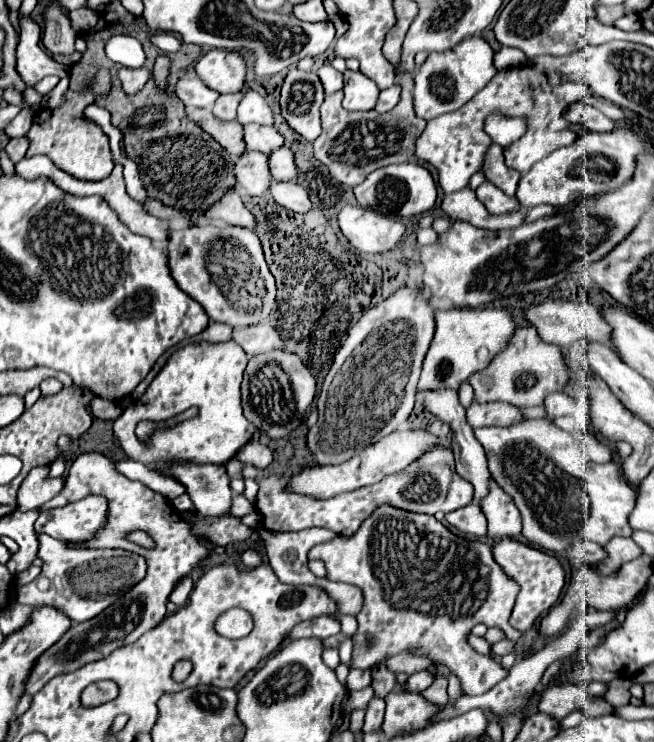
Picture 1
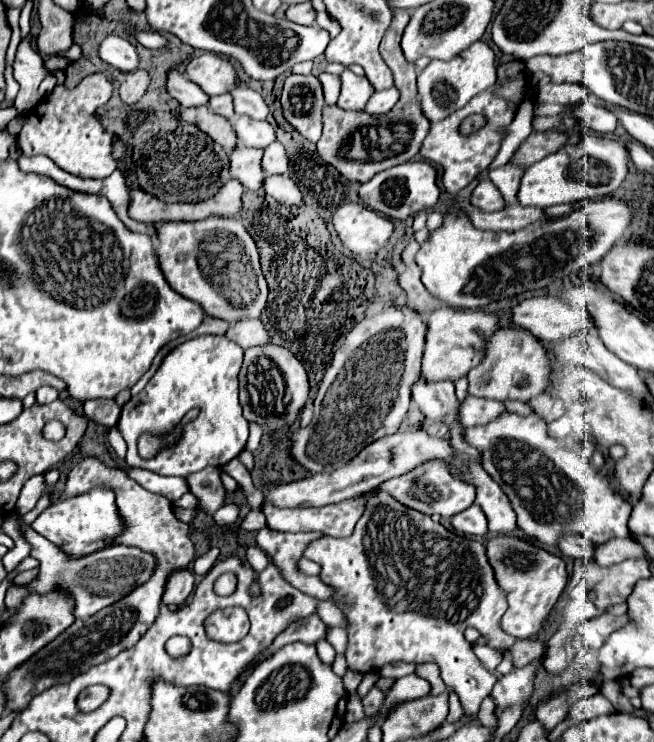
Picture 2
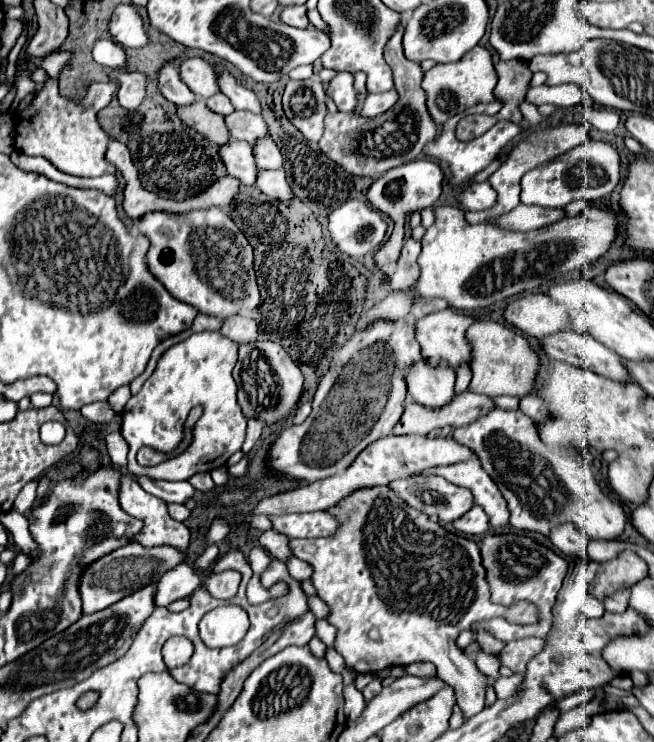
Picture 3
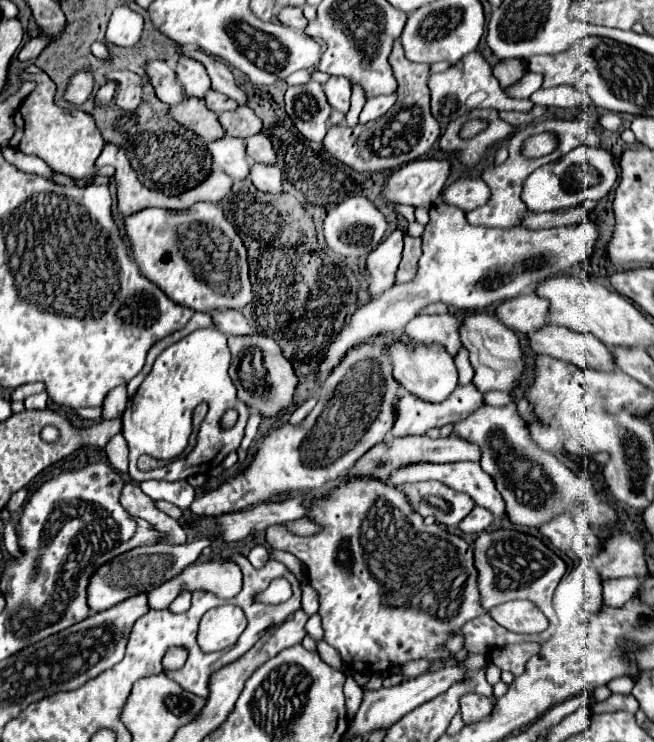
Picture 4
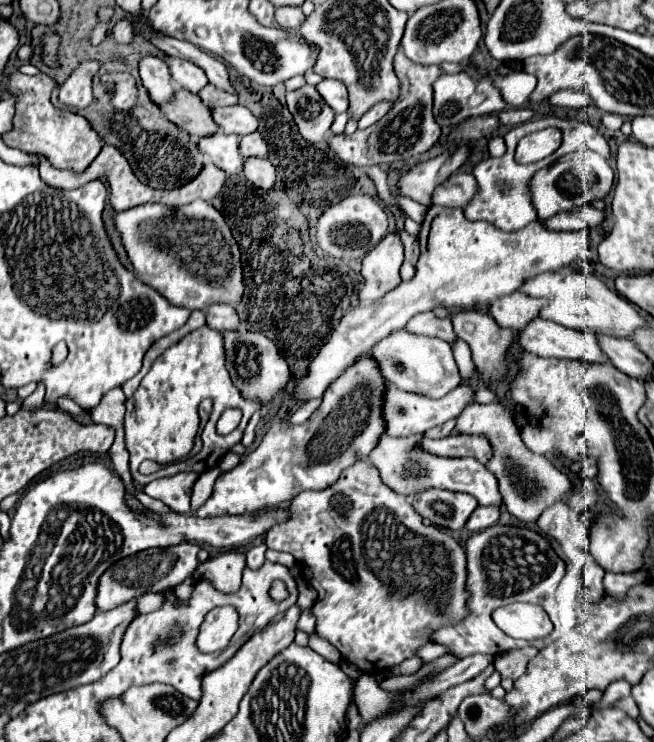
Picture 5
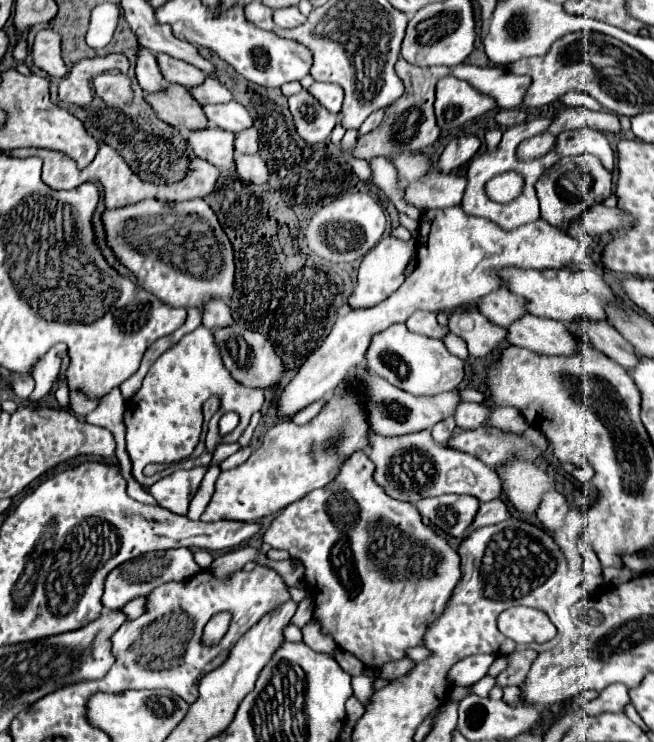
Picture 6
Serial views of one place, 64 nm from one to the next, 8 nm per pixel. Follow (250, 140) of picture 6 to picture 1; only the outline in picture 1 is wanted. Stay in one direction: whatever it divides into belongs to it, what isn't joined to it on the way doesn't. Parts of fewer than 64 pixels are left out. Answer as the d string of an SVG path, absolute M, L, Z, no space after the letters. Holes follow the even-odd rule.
M278 148L278 152L272 152L270 158L270 172L274 176L274 180L280 182L296 182L298 178L298 170L294 164L294 154L290 148Z

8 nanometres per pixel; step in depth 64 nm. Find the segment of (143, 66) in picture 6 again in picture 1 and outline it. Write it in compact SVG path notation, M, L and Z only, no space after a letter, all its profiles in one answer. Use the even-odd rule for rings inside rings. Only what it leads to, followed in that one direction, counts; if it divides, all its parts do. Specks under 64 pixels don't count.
M188 68L186 74L180 76L176 84L176 94L178 98L186 104L186 110L196 110L196 108L212 108L214 102L218 100L220 92L208 88L194 72L194 68Z

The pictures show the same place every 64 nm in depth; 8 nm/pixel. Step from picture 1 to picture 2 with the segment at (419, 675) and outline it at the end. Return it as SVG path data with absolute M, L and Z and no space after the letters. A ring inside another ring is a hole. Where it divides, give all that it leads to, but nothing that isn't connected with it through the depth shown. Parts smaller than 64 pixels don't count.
M416 674L396 680L392 690L386 694L380 722L384 720L384 716L388 714L388 708L392 708L392 704L400 704L400 700L416 700L420 696L428 696L428 692L430 692L430 684Z

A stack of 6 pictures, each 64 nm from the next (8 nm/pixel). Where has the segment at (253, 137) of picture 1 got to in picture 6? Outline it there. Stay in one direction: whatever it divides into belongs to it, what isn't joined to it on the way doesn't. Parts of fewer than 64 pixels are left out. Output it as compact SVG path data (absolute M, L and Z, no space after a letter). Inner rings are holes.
M238 102L210 104L210 106L204 106L204 112L212 126L218 126L218 128L234 132L234 134L242 132L254 124L250 112Z

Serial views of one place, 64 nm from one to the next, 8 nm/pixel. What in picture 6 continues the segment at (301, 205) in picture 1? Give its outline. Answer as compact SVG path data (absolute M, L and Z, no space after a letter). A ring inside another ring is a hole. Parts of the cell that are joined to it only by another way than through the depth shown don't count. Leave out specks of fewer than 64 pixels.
M236 156L236 170L242 180L252 182L252 184L266 184L270 176L268 164L258 156Z

